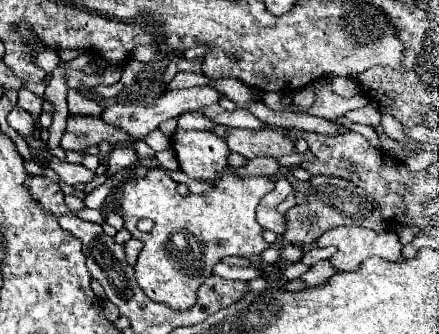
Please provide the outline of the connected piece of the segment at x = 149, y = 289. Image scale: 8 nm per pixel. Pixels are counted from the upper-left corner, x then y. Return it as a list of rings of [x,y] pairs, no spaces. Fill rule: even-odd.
[[[150,169],[146,177],[130,175],[114,191],[114,209],[122,215],[124,227],[134,239],[142,241],[142,253],[136,263],[136,281],[152,299],[170,305],[172,309],[190,309],[196,303],[198,287],[212,275],[212,267],[224,257],[242,257],[252,263],[266,279],[276,279],[276,269],[262,263],[260,253],[270,245],[262,239],[262,227],[256,221],[260,199],[274,189],[272,177],[238,177],[224,171],[208,195],[182,197],[176,191],[176,181],[164,169]],[[148,217],[154,221],[150,233],[136,229],[136,223]]]

